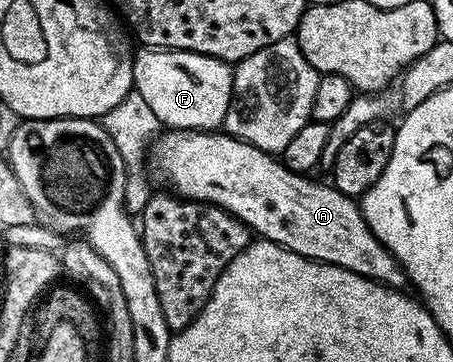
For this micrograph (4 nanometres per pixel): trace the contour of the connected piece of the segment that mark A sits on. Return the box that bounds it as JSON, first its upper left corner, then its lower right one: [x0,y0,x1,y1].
[149,129,408,290]

